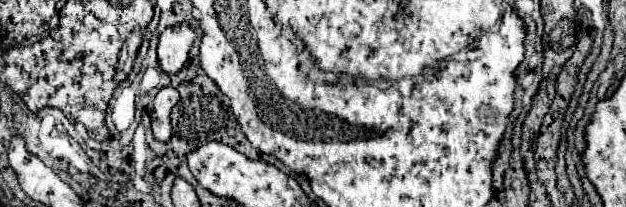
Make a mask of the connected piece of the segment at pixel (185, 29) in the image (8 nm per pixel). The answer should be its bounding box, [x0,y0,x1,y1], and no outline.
[159,24,195,74]

